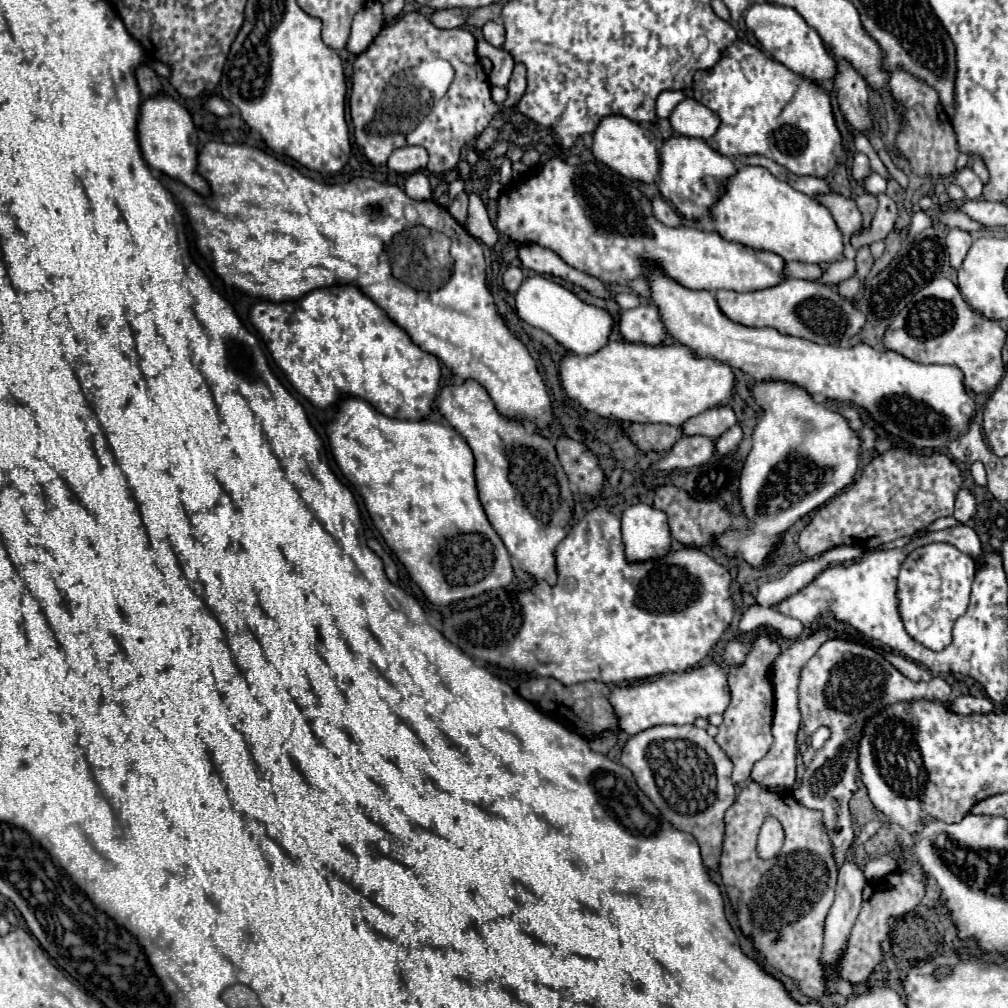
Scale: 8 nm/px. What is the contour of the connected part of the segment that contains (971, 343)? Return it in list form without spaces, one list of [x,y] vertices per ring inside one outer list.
[[[948,278],[932,280],[922,288],[908,308],[904,308],[884,334],[884,348],[894,350],[920,364],[956,364],[964,374],[964,388],[974,394],[992,392],[1004,376],[1000,352],[1004,348],[1004,328],[974,312]]]

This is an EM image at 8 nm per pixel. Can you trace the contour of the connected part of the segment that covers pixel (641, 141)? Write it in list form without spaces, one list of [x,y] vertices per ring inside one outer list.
[[[622,114],[604,116],[598,122],[598,126],[592,134],[592,154],[596,156],[596,160],[604,162],[606,166],[616,170],[618,174],[628,176],[632,180],[654,182],[658,176],[660,158],[658,158],[656,136],[648,128],[642,128],[638,122],[634,122]]]

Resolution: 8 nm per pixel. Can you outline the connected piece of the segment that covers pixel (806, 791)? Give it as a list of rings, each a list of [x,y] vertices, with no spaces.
[[[830,638],[800,670],[798,684],[798,708],[806,730],[816,730],[826,724],[832,728],[830,740],[816,752],[810,766],[806,768],[802,782],[792,790],[798,804],[808,810],[818,810],[822,814],[824,828],[828,830],[834,862],[840,868],[846,862],[850,844],[854,840],[854,830],[848,812],[848,800],[858,788],[856,778],[856,740],[870,714],[892,704],[892,700],[940,700],[948,702],[952,688],[942,678],[932,678],[930,682],[914,682],[902,676],[882,654],[876,650],[844,640]]]

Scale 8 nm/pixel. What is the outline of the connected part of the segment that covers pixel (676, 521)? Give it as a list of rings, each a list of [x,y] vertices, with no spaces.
[[[660,486],[654,496],[654,508],[666,512],[672,538],[690,548],[714,548],[714,538],[732,530],[730,510],[716,500],[696,500],[676,486]]]

